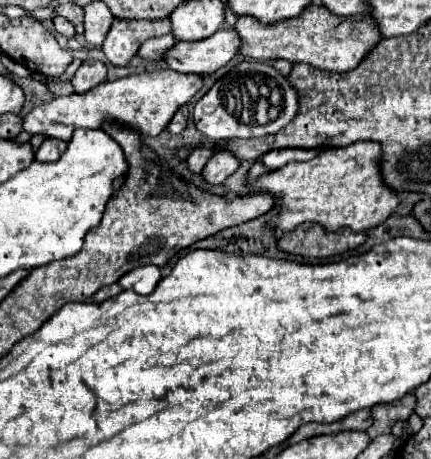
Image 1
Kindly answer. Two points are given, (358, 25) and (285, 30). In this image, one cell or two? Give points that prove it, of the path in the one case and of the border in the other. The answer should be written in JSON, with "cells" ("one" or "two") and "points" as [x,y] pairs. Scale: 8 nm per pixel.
{"cells":"one","points":[[321,42],[318,49]]}

